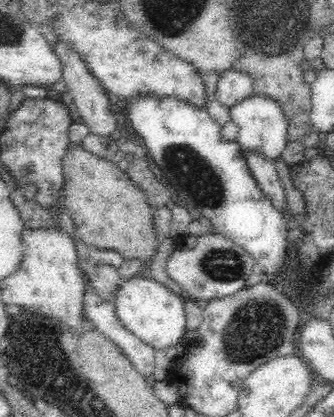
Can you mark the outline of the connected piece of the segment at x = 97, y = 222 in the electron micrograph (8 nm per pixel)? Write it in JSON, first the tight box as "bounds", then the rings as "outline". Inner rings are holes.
{"bounds":[61,143,161,265],"outline":[[[70,143],[61,159],[64,205],[73,218],[78,237],[91,248],[114,249],[124,259],[141,259],[146,265],[161,239],[153,230],[152,210],[141,188],[121,171],[116,161],[93,154],[79,143]]]}

